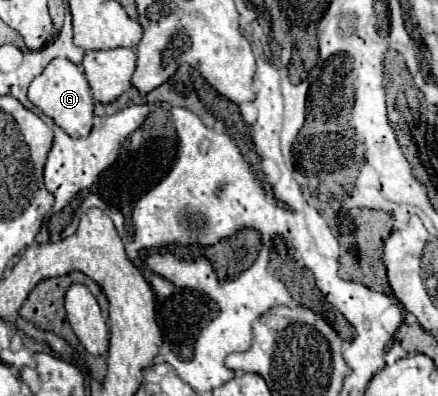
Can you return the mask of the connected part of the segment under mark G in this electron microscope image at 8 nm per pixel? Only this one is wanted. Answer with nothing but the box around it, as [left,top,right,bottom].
[28,58,94,138]

